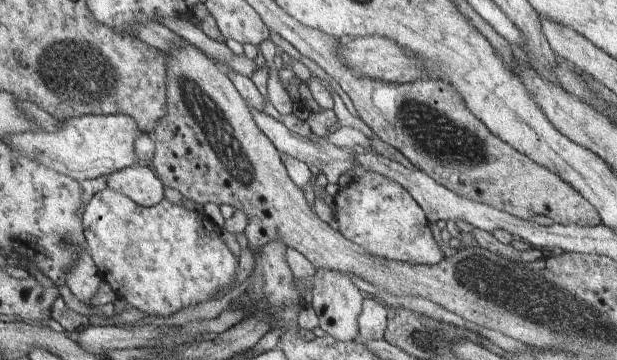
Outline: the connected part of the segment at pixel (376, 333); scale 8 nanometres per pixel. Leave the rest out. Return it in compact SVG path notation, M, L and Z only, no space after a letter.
M377 298L365 299L357 322L359 339L365 341L383 339L386 329L389 328L389 309L382 306Z

